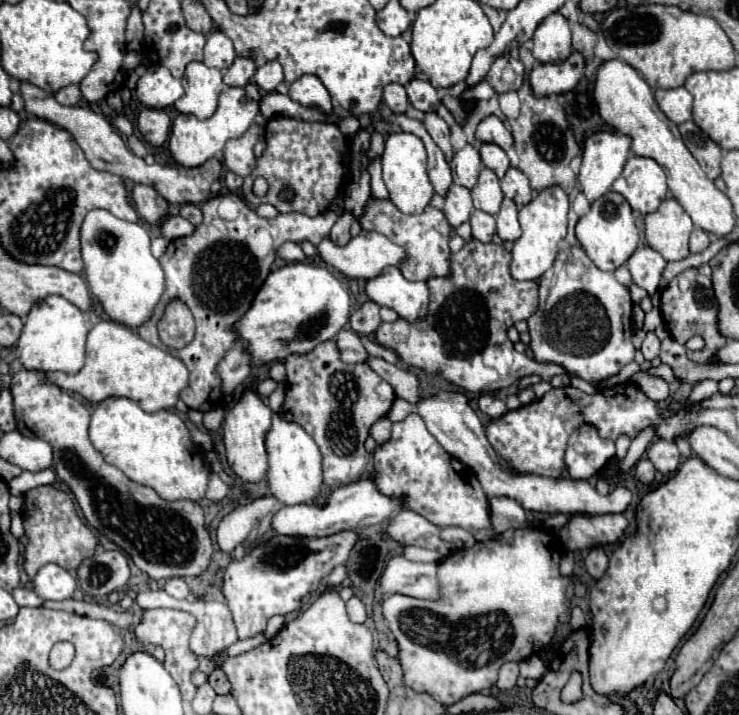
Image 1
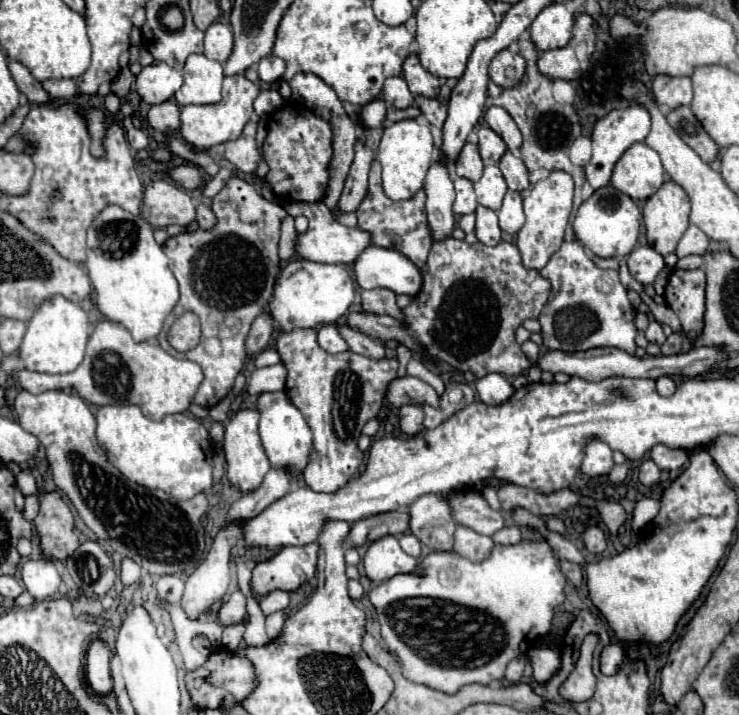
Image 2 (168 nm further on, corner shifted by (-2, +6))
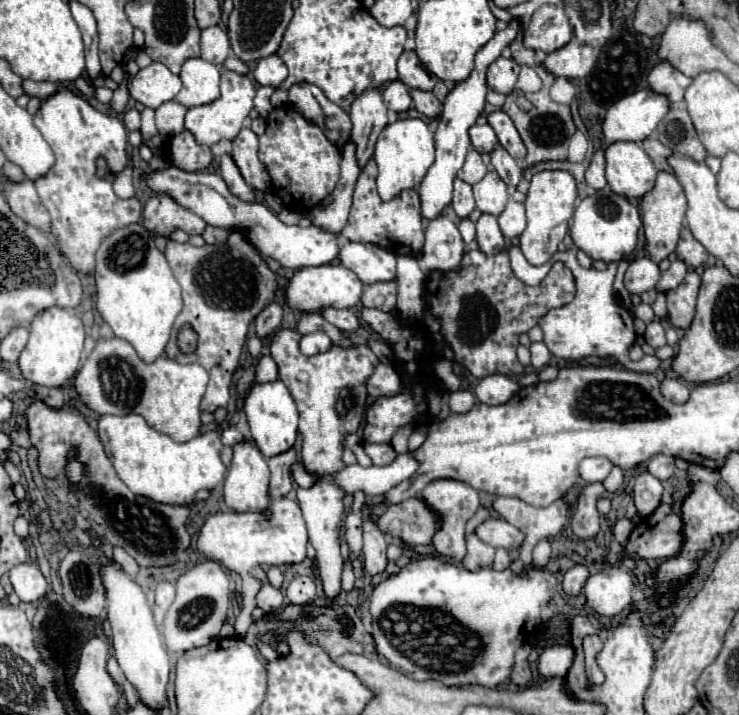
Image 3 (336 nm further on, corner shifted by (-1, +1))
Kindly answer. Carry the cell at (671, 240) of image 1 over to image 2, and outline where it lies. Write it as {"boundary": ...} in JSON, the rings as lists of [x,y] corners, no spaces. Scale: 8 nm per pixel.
{"boundary":[[[665,181],[643,207],[643,221],[649,245],[659,255],[677,249],[683,231],[689,227],[689,197],[675,181]]]}

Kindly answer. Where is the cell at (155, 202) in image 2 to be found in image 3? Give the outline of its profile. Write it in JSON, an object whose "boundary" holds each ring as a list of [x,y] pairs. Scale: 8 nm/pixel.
{"boundary":[[[154,194],[144,206],[144,226],[158,236],[170,236],[174,230],[202,234],[206,222],[188,208],[180,206],[172,196]]]}

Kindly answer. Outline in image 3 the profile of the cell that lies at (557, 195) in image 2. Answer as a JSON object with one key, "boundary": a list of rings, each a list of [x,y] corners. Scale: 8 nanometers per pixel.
{"boundary":[[[544,170],[534,174],[534,178],[530,180],[530,190],[526,194],[528,226],[520,236],[520,250],[532,266],[542,266],[556,254],[558,244],[564,240],[568,232],[568,222],[574,214],[576,198],[578,198],[576,182],[574,176],[568,172]]]}

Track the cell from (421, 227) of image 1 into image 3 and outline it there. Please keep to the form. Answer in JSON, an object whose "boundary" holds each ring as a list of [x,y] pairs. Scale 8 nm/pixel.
{"boundary":[[[370,160],[362,170],[356,188],[354,188],[354,204],[350,210],[350,220],[346,228],[340,232],[344,240],[360,242],[360,244],[374,244],[398,256],[418,256],[424,244],[424,226],[422,226],[422,210],[420,210],[420,196],[416,190],[402,192],[398,200],[384,202],[376,192],[376,164]]]}

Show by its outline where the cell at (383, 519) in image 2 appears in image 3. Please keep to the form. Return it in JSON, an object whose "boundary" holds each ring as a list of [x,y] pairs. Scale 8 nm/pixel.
{"boundary":[[[416,498],[388,506],[376,524],[384,534],[400,538],[406,544],[430,544],[438,528],[434,512],[430,512],[430,508]]]}

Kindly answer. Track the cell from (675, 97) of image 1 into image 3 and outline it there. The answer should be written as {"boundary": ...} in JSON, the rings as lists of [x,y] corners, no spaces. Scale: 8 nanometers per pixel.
{"boundary":[[[660,62],[658,66],[652,68],[652,72],[648,74],[648,84],[656,94],[666,96],[672,104],[682,102],[684,100],[684,92],[686,88],[692,84],[692,78],[684,76],[682,72],[678,72],[676,68],[672,68],[666,62]]]}

